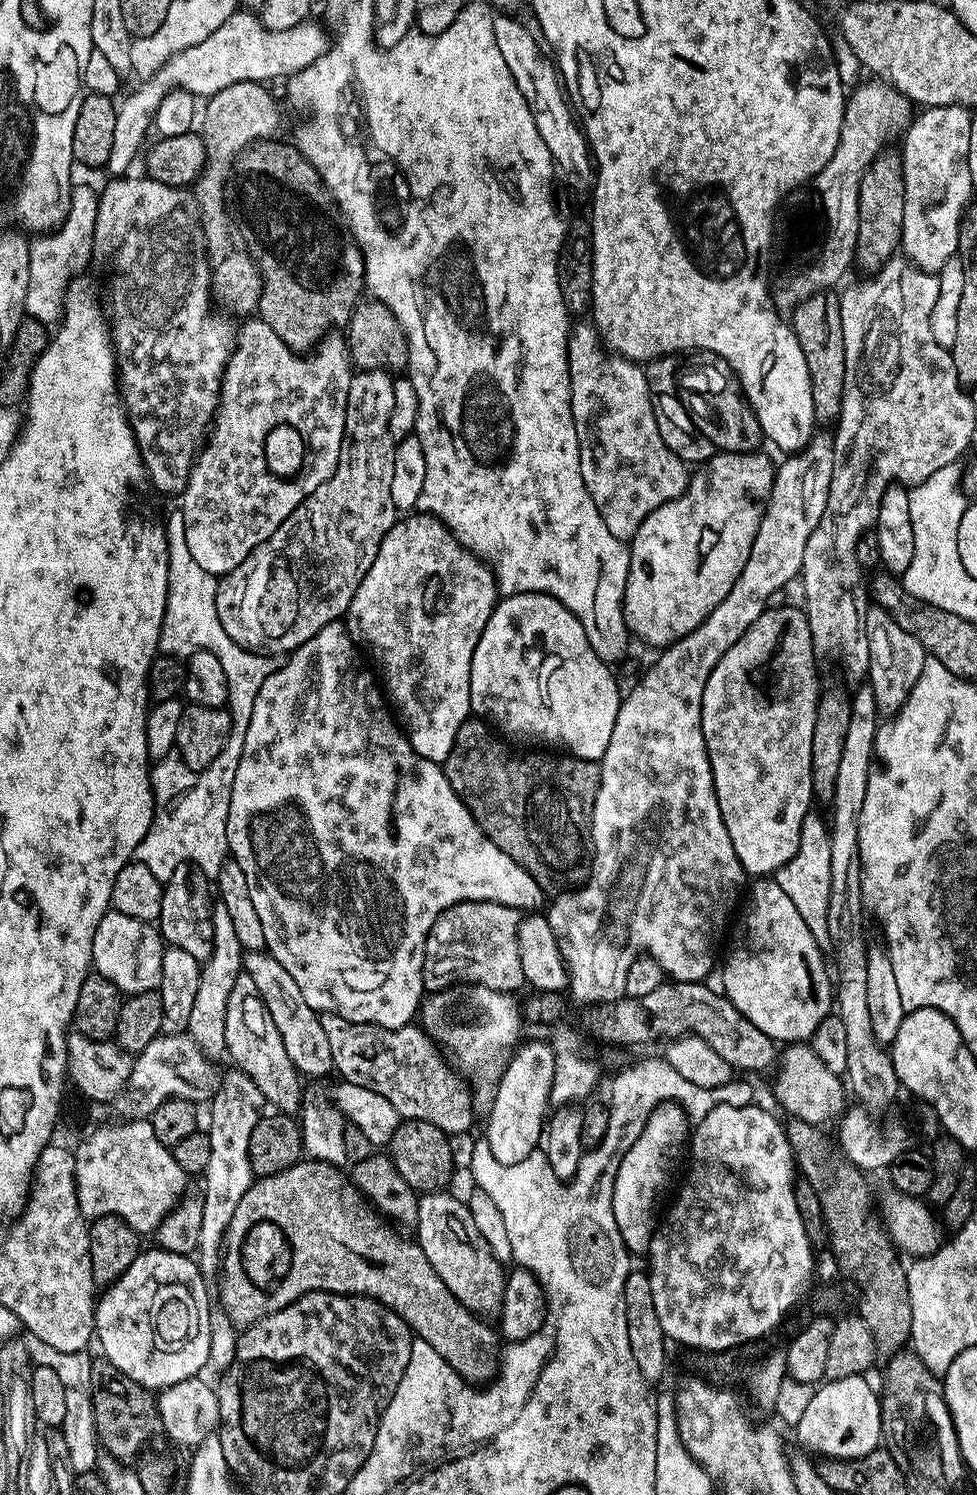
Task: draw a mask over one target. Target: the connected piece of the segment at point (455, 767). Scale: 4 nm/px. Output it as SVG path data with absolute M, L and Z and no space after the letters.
M479 718L465 720L458 730L454 746L442 765L454 794L458 794L458 798L468 807L486 838L490 838L490 842L494 842L502 854L510 854L510 858L514 858L522 870L530 873L541 888L560 890L587 880L592 811L600 785L599 763L567 754L549 754L544 750L515 752L499 740L499 735L492 736L491 731L493 729Z

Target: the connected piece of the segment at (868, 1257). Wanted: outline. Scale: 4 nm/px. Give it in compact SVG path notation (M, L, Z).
M789 1119L787 1123L784 1124L784 1133L786 1138L790 1142L792 1147L792 1154L794 1157L795 1167L798 1169L799 1175L803 1179L810 1182L810 1186L814 1186L814 1190L818 1194L818 1202L822 1202L822 1214L824 1215L824 1227L826 1229L826 1244L827 1247L832 1247L832 1256L836 1259L836 1264L840 1268L845 1268L846 1271L852 1275L852 1280L856 1283L856 1288L860 1291L860 1308L858 1308L858 1314L866 1322L866 1326L870 1326L870 1334L874 1334L874 1342L876 1343L876 1351L881 1357L889 1358L895 1355L896 1352L901 1351L911 1341L912 1339L912 1307L910 1306L910 1290L908 1289L908 1273L906 1271L905 1265L902 1263L900 1265L901 1257L898 1255L898 1249L892 1240L889 1239L887 1231L882 1227L881 1221L876 1220L871 1216L872 1212L872 1196L868 1193L868 1184L864 1181L864 1176L859 1172L857 1165L853 1163L851 1159L839 1158L836 1160L832 1154L832 1146L828 1142L827 1136L824 1134L825 1129L819 1124L811 1124L810 1122L804 1122L797 1119Z

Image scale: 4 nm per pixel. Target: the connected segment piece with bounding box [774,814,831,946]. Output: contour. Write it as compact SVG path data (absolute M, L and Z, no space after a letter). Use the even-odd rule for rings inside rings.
M809 814L804 819L803 826L800 827L800 845L790 858L774 874L778 886L786 890L786 895L790 897L790 902L796 908L798 914L802 914L802 922L810 926L810 934L821 946L829 943L828 927L826 926L826 910L828 909L828 899L830 898L830 828L824 820L816 814Z

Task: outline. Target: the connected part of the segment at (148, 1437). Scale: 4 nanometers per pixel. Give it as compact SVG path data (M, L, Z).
M103 1358L92 1361L90 1395L96 1433L103 1451L121 1462L135 1461L151 1445L148 1443L155 1438L156 1432L158 1434L161 1431L157 1397Z

